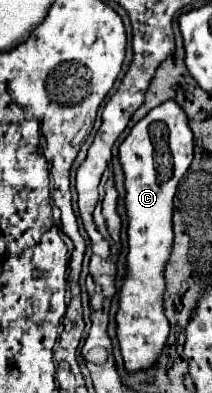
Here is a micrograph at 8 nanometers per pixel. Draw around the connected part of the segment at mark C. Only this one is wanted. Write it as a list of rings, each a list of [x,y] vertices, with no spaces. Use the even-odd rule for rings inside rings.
[[[164,101],[140,119],[130,135],[120,145],[120,165],[126,187],[126,217],[128,217],[128,257],[126,275],[118,297],[116,337],[120,343],[126,373],[138,373],[156,365],[162,355],[170,323],[164,315],[164,269],[174,247],[172,213],[174,195],[180,179],[188,171],[194,157],[194,139],[188,127],[186,113],[176,101]],[[156,151],[156,167],[154,167]]]

